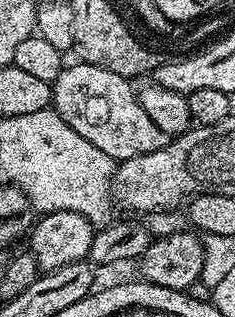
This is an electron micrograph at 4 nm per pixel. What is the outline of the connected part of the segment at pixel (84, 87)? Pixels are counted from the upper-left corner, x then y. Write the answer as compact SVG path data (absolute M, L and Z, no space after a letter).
M82 60L76 63L76 66L64 65L63 71L55 77L51 88L51 106L65 120L65 124L77 132L77 136L85 136L93 148L101 148L105 156L119 162L165 148L169 135L149 120L145 108L141 108L139 103L136 87L131 87L134 85L128 79Z

